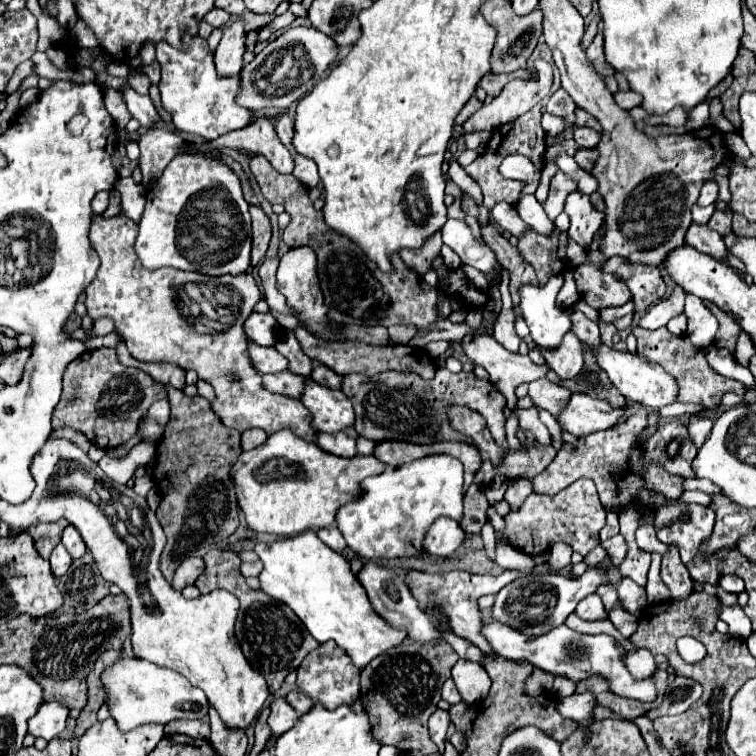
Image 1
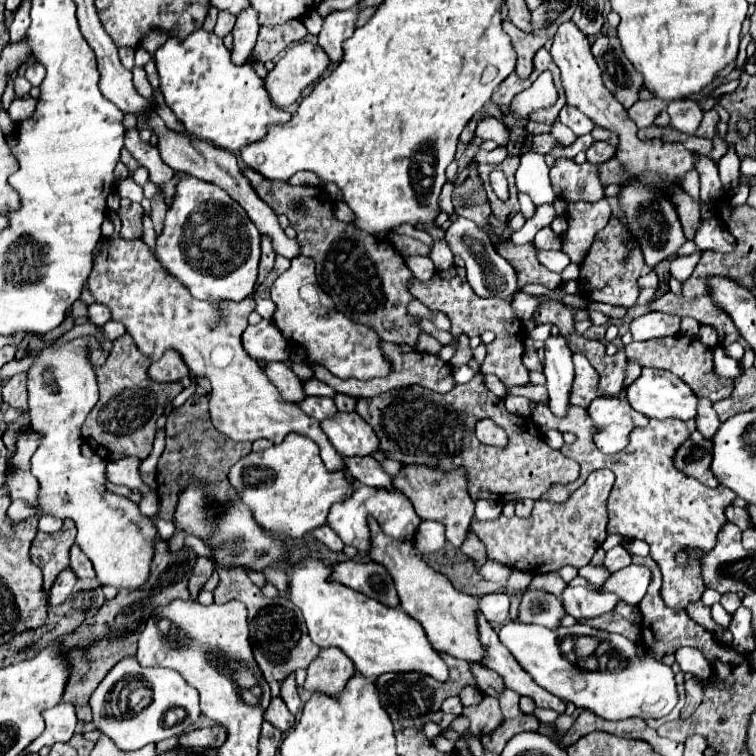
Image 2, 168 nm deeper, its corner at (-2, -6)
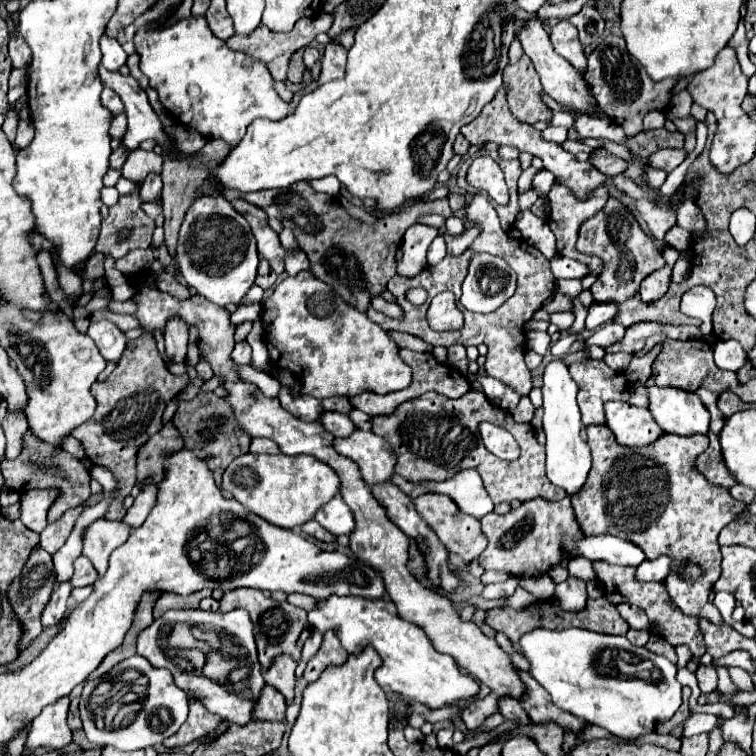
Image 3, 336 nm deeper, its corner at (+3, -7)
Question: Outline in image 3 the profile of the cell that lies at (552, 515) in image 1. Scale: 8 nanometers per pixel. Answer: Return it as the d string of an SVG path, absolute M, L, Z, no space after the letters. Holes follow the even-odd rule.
M568 496L558 502L548 502L542 498L534 498L526 502L514 500L511 507L512 510L504 516L490 512L480 520L482 532L488 538L486 550L478 556L478 562L484 570L502 570L516 578L540 576L546 570L550 570L554 564L564 560L562 544L560 544L562 536L566 534L582 536L582 530L578 528Z

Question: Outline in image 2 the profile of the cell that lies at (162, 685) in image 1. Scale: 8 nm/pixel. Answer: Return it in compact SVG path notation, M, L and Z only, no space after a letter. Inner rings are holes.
M135 657L121 659L99 683L95 693L91 695L93 709L93 725L111 737L121 749L133 751L147 743L159 743L173 735L183 733L187 727L195 725L201 717L199 709L199 691L193 689L177 671L163 667L141 667ZM119 679L143 679L143 683L151 683L151 703L139 711L139 715L127 715L127 719L115 719L115 715L107 715L107 695L111 695L111 687L119 683Z

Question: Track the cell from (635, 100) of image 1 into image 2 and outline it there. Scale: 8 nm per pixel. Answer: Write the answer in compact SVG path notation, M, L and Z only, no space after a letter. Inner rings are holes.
M649 99L649 101L637 101L633 107L627 109L627 115L635 121L637 127L649 127L653 125L657 113L661 113L663 109L667 109L667 103L663 103L661 99Z

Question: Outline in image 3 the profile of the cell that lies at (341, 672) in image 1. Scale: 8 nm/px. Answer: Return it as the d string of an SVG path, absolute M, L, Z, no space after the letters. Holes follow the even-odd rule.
M328 630L328 632L324 634L324 640L322 640L320 650L310 658L310 662L308 662L306 670L304 670L304 680L306 680L306 682L318 680L320 672L322 672L326 666L330 666L330 664L340 666L340 664L346 662L346 658L348 658L348 652L342 648L336 632Z

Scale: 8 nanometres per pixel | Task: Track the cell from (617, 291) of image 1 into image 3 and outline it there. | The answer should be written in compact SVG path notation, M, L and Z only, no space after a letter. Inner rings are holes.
M610 198L606 206L594 216L586 218L580 226L580 238L576 244L578 252L594 254L604 260L604 270L592 284L590 292L596 302L626 302L638 294L640 282L654 270L666 266L660 246L642 232L634 214L616 198Z

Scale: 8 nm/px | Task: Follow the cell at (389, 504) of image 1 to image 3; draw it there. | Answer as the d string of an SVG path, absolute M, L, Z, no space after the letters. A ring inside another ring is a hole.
M336 494L330 502L326 502L322 508L318 508L314 520L318 524L322 524L328 532L332 532L334 536L350 534L354 530L354 516L340 494Z

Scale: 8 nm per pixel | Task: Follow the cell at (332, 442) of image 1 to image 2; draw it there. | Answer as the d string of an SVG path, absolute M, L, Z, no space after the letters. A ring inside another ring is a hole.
M365 455L365 457L343 457L345 473L355 477L359 483L369 487L387 487L391 489L391 477L381 469L381 465Z

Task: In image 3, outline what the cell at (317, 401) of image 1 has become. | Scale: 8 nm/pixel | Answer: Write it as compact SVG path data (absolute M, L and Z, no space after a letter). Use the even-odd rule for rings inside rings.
M356 430L348 440L336 438L334 448L338 454L354 460L360 466L362 478L368 486L392 480L396 458L390 444L382 440L382 436Z

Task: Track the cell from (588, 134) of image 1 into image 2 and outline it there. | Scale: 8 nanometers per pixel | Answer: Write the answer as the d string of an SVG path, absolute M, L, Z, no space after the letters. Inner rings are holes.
M595 141L585 153L587 153L587 161L589 163L599 165L599 163L603 163L603 161L607 161L607 159L613 157L615 147L611 147L607 141Z

